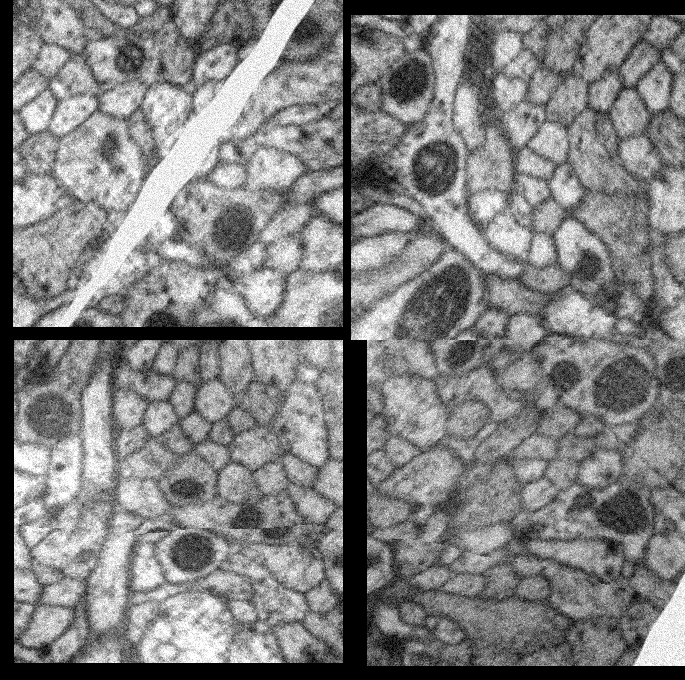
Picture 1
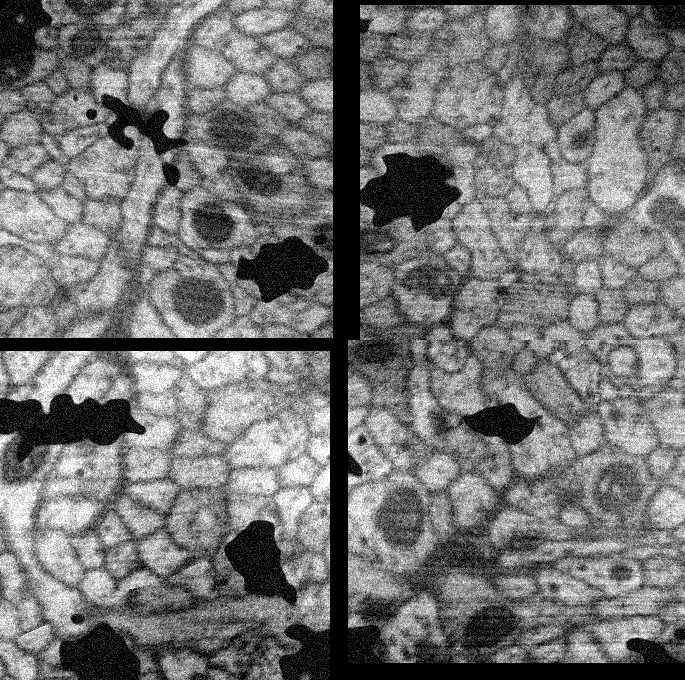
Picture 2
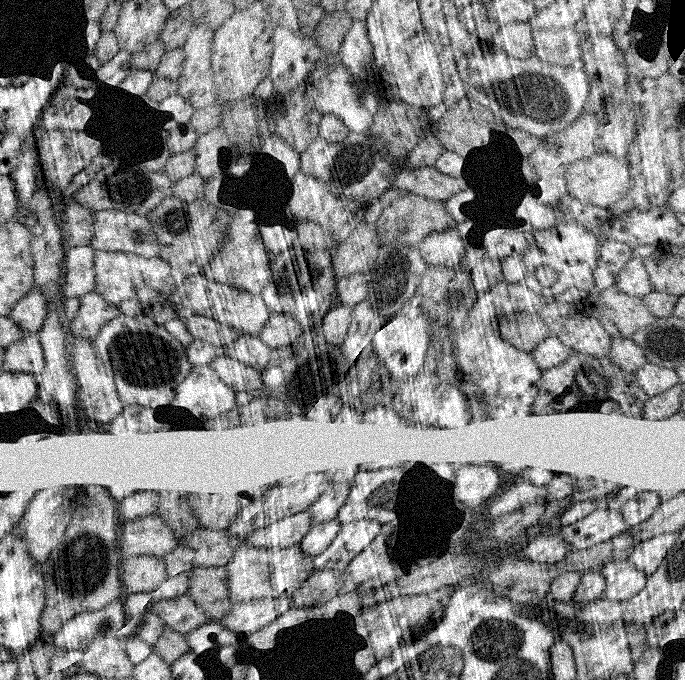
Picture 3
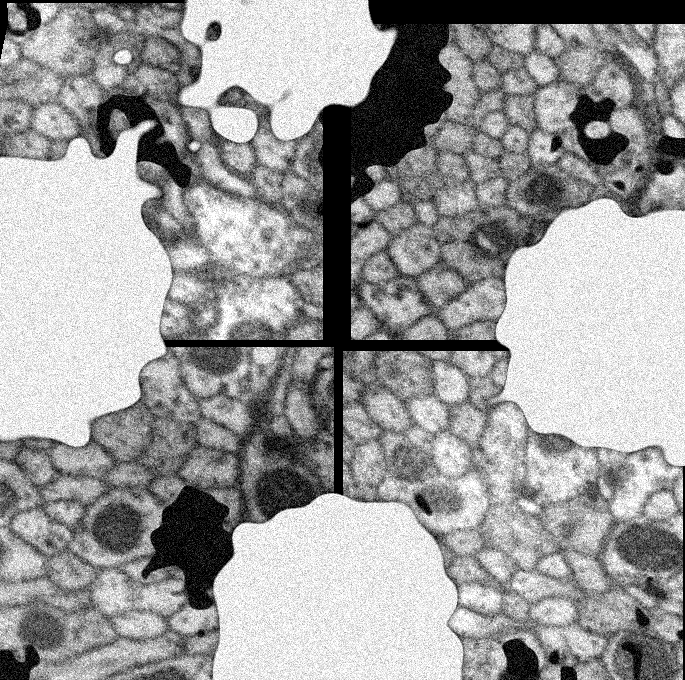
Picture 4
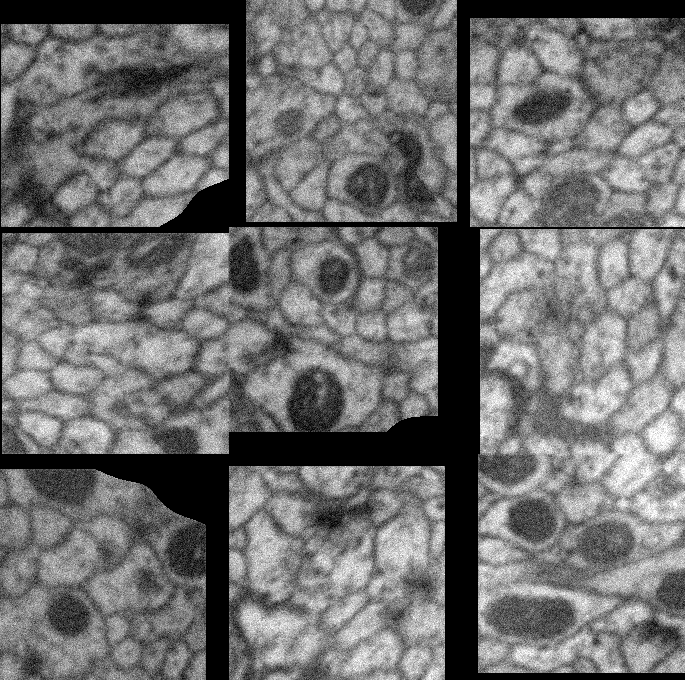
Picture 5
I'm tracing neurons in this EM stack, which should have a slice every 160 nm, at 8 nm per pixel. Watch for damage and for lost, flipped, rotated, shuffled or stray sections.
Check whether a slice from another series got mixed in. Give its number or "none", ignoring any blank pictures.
none

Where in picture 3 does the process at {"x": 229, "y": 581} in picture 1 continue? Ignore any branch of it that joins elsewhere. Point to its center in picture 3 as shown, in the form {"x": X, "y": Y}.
{"x": 207, "y": 330}

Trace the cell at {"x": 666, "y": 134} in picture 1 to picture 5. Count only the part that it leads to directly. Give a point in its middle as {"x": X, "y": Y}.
{"x": 580, "y": 502}

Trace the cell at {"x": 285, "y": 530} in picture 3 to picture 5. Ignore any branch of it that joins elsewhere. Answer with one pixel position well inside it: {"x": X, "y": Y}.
{"x": 60, "y": 405}

